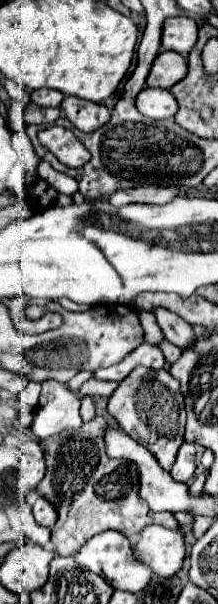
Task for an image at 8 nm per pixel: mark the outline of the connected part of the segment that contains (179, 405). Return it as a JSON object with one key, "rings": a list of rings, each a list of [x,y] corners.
{"rings":[[[143,366],[133,368],[131,374],[121,380],[117,390],[111,394],[107,410],[133,440],[141,442],[157,458],[163,470],[171,470],[175,454],[185,442],[183,428],[187,422],[187,414],[183,410],[183,394],[179,382],[171,378],[167,370],[151,370]]]}

